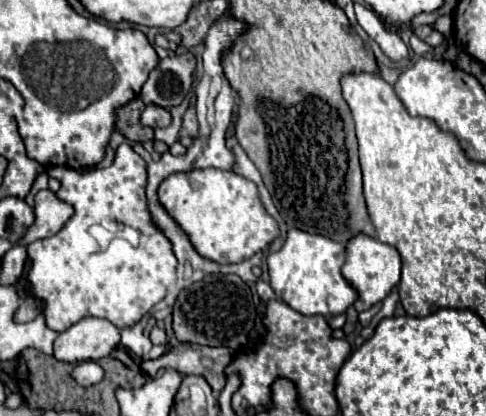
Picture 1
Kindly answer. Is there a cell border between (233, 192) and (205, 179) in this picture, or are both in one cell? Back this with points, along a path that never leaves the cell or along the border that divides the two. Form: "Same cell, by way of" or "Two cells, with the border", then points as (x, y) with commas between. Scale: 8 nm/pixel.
Same cell, by way of (227, 194)

